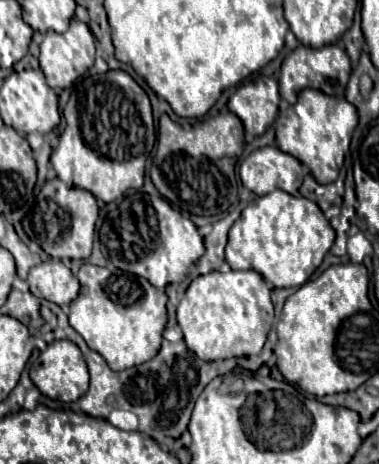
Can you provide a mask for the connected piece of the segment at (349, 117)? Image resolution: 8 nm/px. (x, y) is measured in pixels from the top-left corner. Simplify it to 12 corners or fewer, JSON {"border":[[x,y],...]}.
{"border":[[304,89],[276,119],[276,145],[332,183],[358,113]]}

